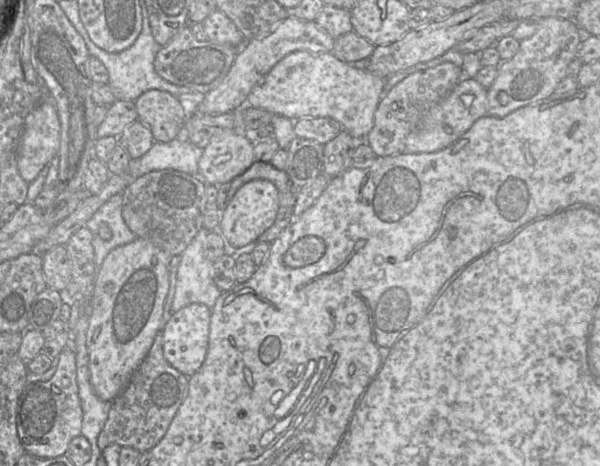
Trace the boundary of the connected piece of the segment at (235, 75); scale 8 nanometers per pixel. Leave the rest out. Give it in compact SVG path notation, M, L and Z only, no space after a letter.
M287 16L272 31L260 38L246 41L239 48L227 75L216 88L204 95L204 99L197 106L196 112L208 115L220 115L244 107L247 104L247 97L251 90L286 55L302 50L313 53L331 52L334 40L329 34L320 29L315 21Z

